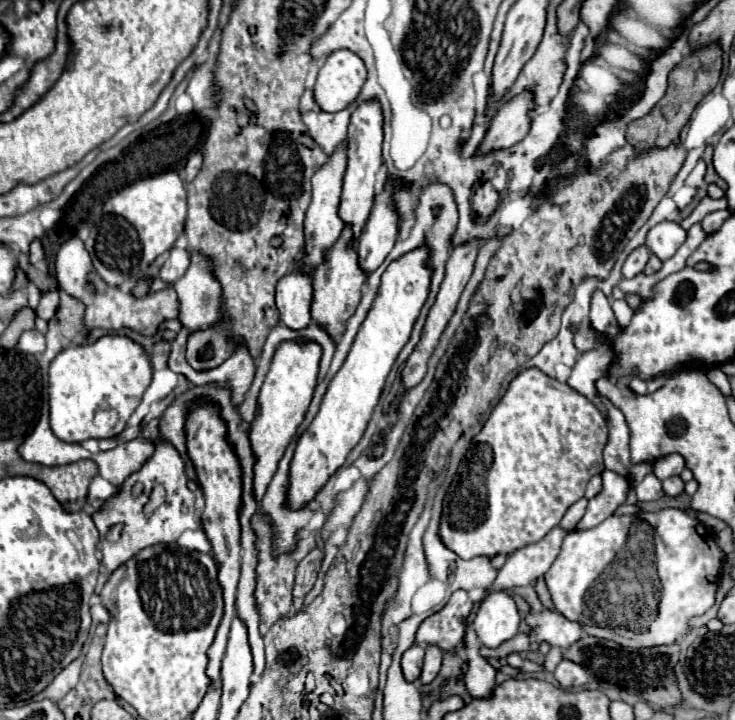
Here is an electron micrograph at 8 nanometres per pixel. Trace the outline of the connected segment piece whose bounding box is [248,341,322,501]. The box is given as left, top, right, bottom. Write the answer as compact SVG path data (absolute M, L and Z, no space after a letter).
M284 341L278 351L274 353L272 367L264 379L260 397L258 397L258 407L254 421L250 423L250 447L254 455L254 495L256 501L262 501L264 491L268 483L272 481L272 475L276 473L278 461L282 459L288 443L296 435L298 425L302 423L314 387L316 387L316 375L318 375L318 361L320 361L322 349L316 343L306 343L298 345L294 341Z

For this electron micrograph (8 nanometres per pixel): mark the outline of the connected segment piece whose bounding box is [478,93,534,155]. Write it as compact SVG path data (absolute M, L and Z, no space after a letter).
M522 93L512 101L504 103L498 109L498 113L490 119L486 135L478 145L478 153L488 155L492 151L510 149L512 145L520 143L530 129L528 111L532 107L534 107L534 101L530 93Z

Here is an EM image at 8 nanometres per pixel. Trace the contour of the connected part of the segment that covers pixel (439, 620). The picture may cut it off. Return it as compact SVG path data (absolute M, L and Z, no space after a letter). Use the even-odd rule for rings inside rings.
M456 591L442 611L434 613L420 625L416 639L438 645L446 653L464 647L460 639L464 639L464 623L468 621L472 607L474 603L468 595L464 591Z

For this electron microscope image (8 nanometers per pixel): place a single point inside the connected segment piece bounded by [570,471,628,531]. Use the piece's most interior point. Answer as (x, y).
(613, 495)

